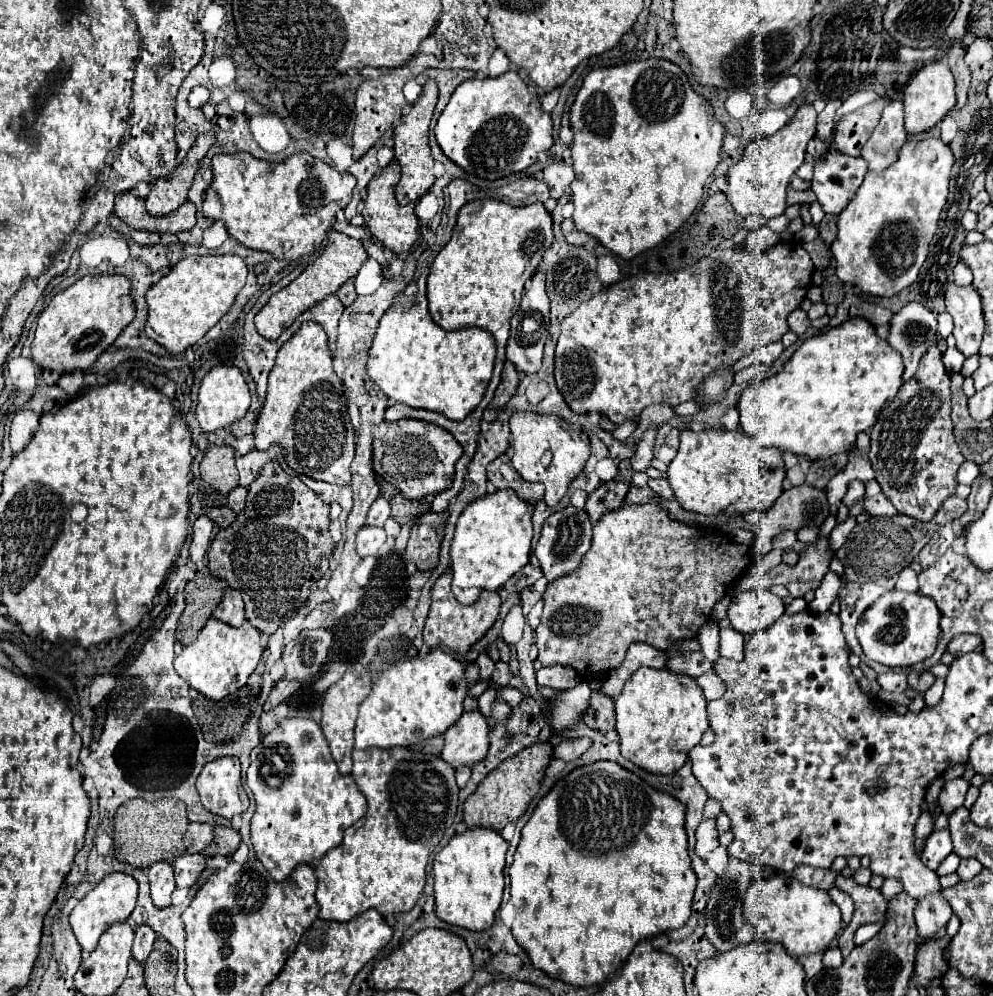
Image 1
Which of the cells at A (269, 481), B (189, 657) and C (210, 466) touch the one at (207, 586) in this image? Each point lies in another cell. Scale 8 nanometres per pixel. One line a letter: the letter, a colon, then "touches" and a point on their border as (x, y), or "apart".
A: touches (215, 576)
B: touches (199, 632)
C: apart

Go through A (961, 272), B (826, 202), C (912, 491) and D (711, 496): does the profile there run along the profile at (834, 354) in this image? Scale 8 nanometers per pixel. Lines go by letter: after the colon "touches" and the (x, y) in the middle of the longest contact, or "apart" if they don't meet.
A: apart
B: apart
C: touches (885, 406)
D: touches (762, 445)

